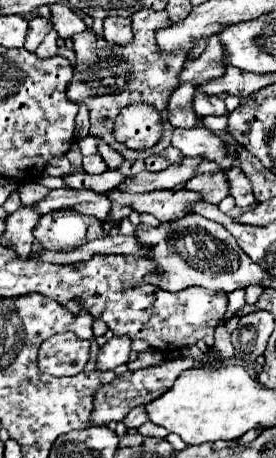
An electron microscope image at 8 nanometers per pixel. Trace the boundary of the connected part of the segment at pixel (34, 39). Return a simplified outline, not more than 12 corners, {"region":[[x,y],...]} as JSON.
{"region":[[43,16],[29,18],[25,50],[35,52],[53,24]]}

